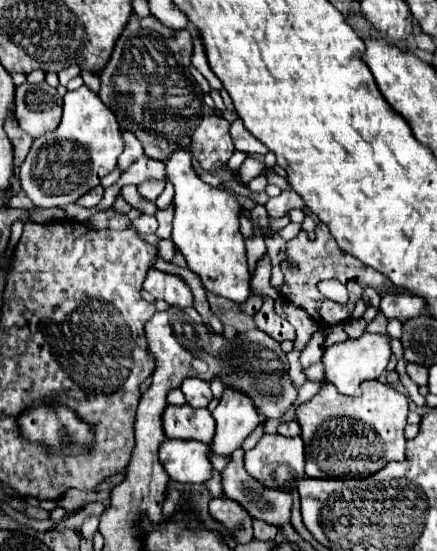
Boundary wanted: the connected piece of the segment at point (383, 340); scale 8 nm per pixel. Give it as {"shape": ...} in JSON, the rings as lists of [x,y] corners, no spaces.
{"shape":[[[364,332],[360,338],[356,340],[346,340],[346,342],[340,342],[340,344],[332,344],[326,348],[324,356],[322,356],[322,362],[324,362],[324,378],[320,382],[312,382],[312,380],[306,380],[300,388],[300,396],[298,396],[298,402],[294,404],[286,411],[286,414],[280,419],[267,419],[264,423],[264,433],[274,434],[277,432],[277,427],[280,424],[290,422],[295,417],[295,411],[298,404],[304,404],[306,400],[310,400],[312,396],[316,396],[320,392],[320,386],[324,382],[330,382],[336,386],[336,390],[344,396],[360,396],[362,390],[360,390],[360,382],[364,380],[378,380],[382,376],[382,372],[386,370],[386,364],[388,364],[388,358],[392,354],[390,350],[390,336],[384,334],[368,334]]]}

